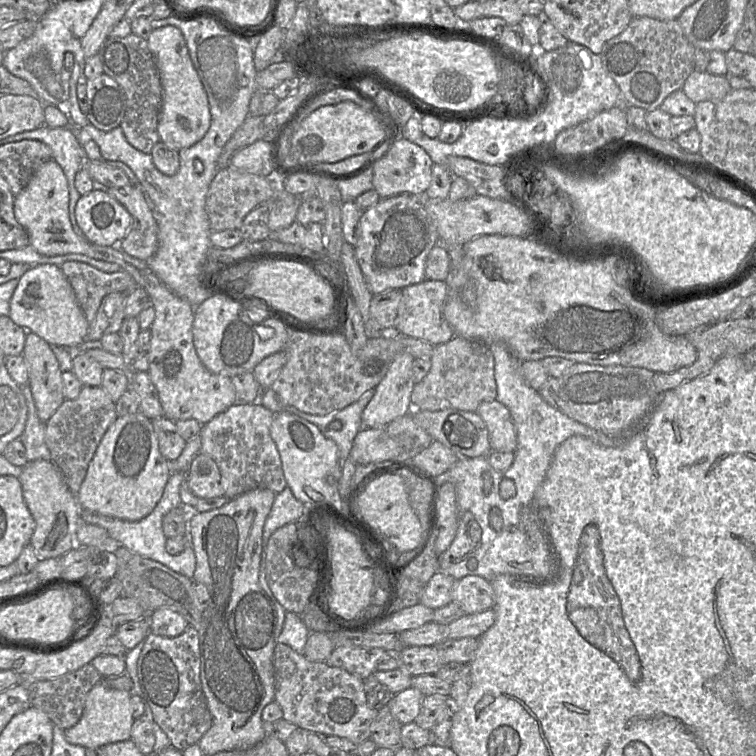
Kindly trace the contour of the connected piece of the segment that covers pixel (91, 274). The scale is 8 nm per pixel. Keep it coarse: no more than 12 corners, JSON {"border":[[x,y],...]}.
{"border":[[79,261],[60,269],[89,325],[106,295],[139,286],[127,272]]}

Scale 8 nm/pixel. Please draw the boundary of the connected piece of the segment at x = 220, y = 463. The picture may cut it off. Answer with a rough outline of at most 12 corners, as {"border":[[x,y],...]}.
{"border":[[236,402],[202,424],[228,500],[287,487],[274,413]]}

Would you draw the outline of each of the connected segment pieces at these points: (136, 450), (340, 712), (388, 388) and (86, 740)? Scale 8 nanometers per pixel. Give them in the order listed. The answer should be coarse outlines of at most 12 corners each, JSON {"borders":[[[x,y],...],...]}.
{"borders":[[[118,416],[76,495],[82,510],[131,522],[171,474],[152,421]],[[286,644],[273,656],[283,719],[359,745],[378,710],[364,681]],[[394,358],[362,412],[385,428],[412,411],[414,359]],[[102,679],[67,742],[99,748],[129,740],[130,692]]]}

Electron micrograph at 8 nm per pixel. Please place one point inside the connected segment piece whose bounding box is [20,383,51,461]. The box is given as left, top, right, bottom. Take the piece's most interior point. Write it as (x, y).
(33, 438)

